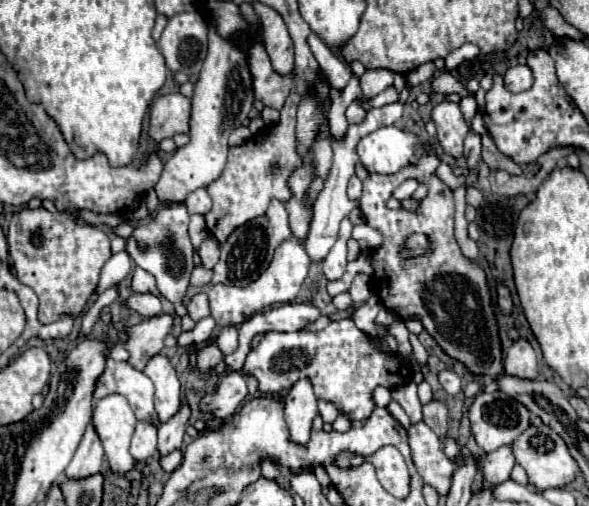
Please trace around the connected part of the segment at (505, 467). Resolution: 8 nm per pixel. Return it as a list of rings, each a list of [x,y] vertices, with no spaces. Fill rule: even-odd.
[[[503,445],[497,451],[487,453],[481,469],[485,477],[485,485],[499,485],[505,479],[509,479],[513,465],[515,465],[515,457],[511,445]]]

